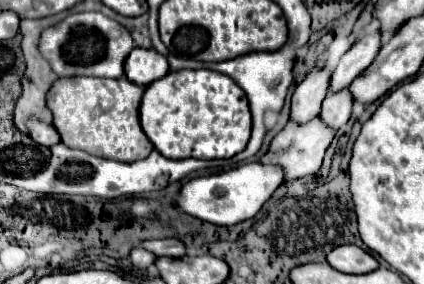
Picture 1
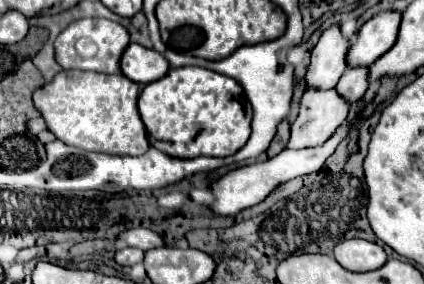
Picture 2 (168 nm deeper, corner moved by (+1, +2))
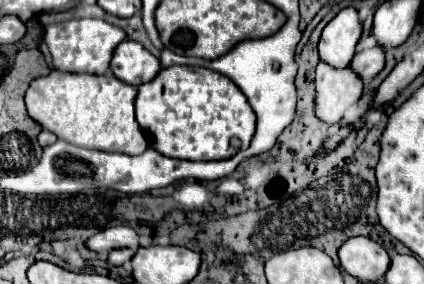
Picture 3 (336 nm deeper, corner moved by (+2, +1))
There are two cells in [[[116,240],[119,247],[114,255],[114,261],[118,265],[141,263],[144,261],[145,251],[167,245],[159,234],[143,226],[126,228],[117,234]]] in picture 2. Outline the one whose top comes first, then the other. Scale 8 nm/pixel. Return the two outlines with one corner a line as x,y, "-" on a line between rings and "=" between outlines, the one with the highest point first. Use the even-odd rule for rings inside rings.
143,226
126,228
122,233
117,234
116,240
119,247
132,247
141,249
141,251
144,252
149,249
167,245
159,234
155,233
155,231
151,231
151,229
144,228
=
118,247
114,259
118,265
135,265
135,263
141,263
141,261
144,261
144,251
132,247

